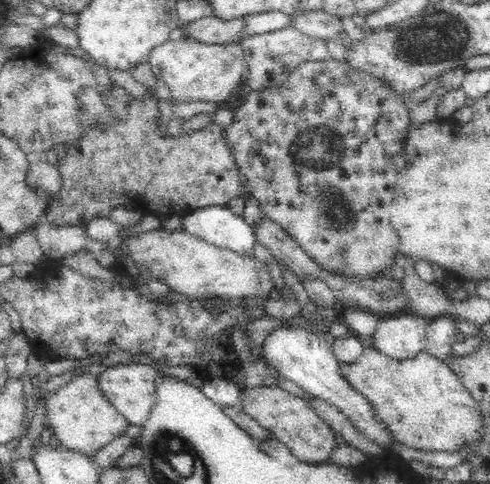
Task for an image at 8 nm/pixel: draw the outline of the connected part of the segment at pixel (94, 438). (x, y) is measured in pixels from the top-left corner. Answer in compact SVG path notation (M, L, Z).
M85 373L67 381L47 397L45 419L55 442L84 455L95 454L115 437L124 434L129 425L126 416L115 410L114 404L100 388L100 376Z

